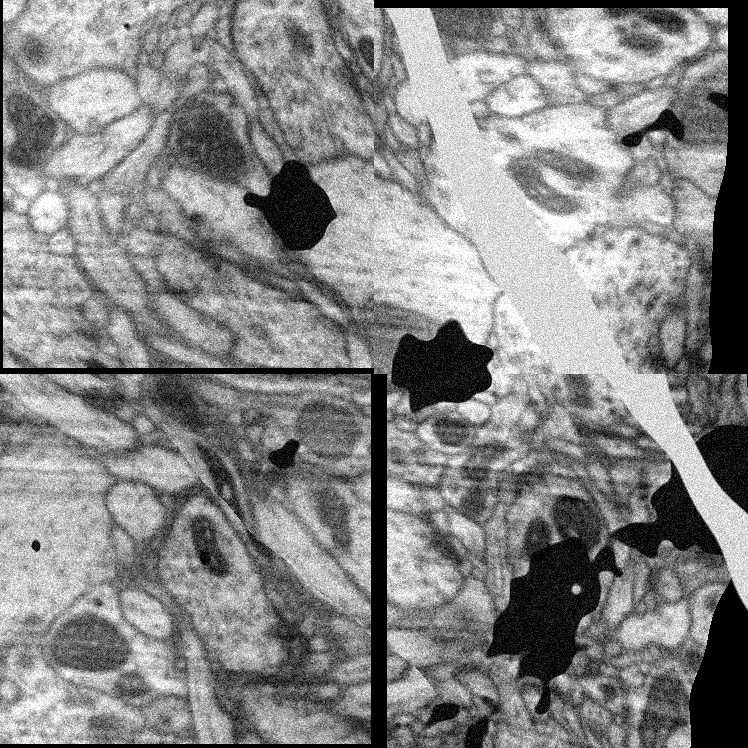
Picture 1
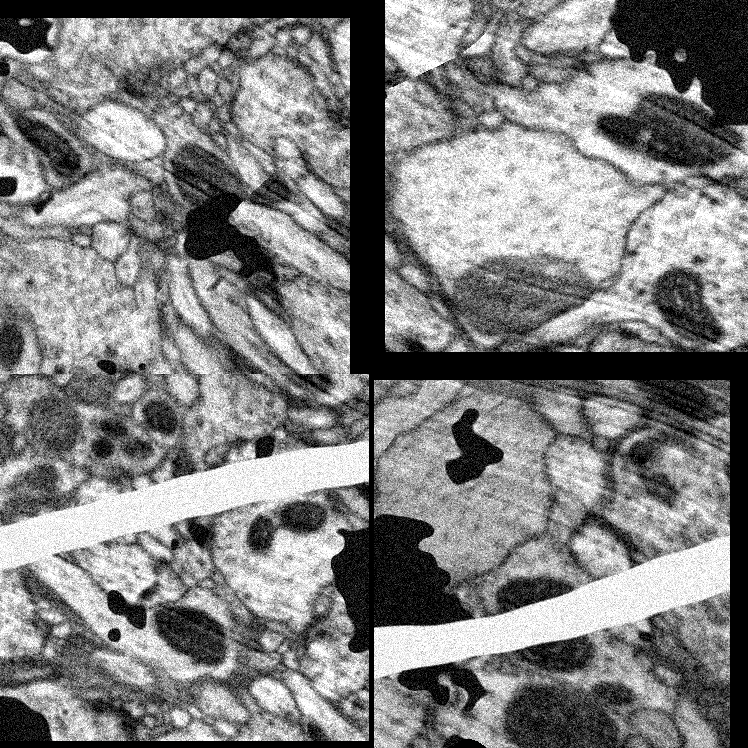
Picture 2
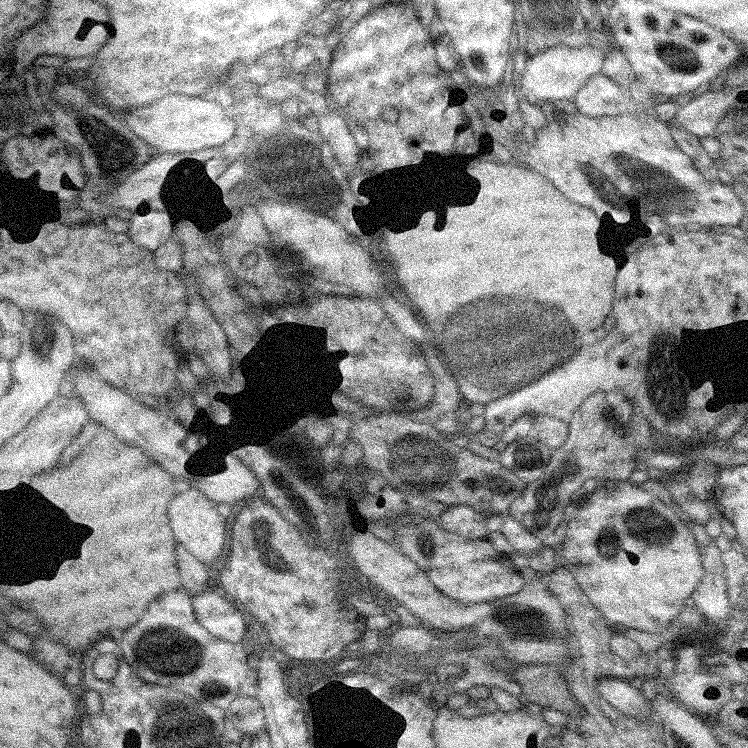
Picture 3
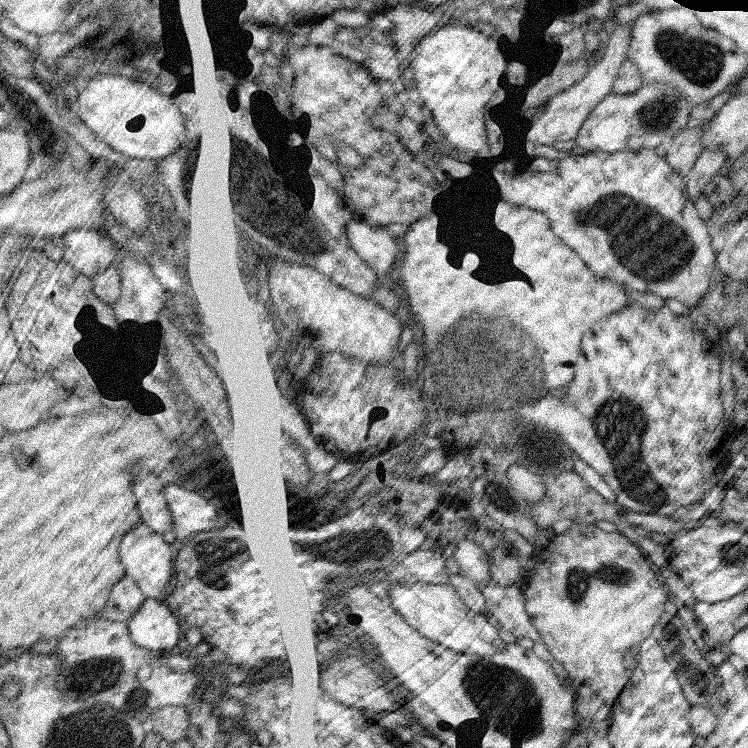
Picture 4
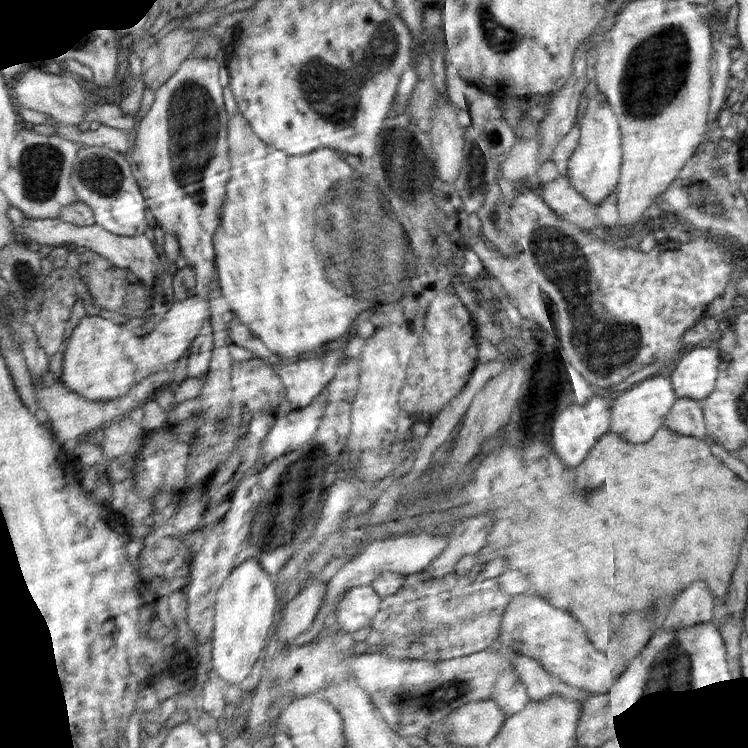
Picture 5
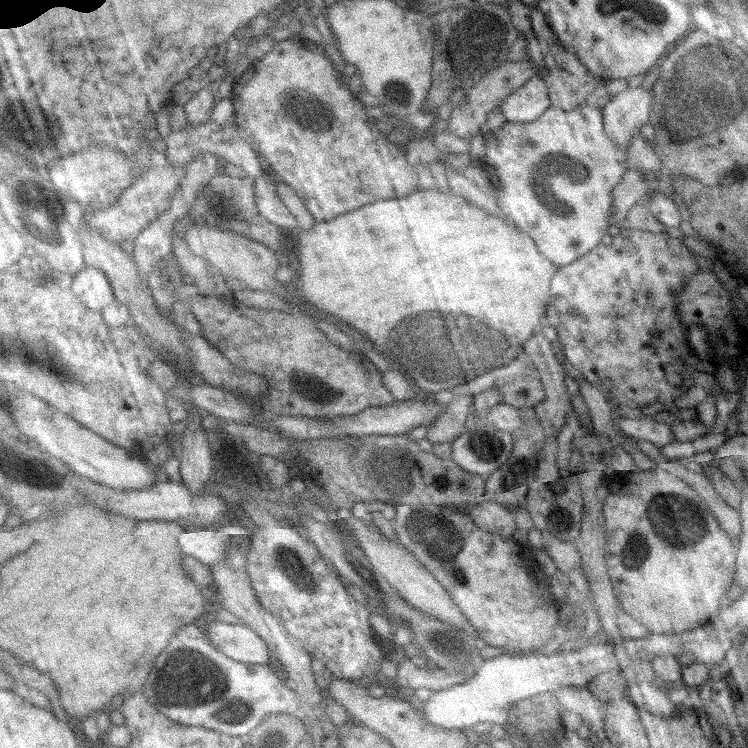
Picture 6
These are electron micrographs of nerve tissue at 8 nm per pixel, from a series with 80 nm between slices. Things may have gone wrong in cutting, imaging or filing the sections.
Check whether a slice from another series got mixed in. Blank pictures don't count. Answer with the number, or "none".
none

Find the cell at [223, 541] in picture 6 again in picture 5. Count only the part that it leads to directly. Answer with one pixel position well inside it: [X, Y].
[637, 413]

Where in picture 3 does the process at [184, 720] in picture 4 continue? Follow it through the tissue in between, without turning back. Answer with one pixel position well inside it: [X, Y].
[248, 715]

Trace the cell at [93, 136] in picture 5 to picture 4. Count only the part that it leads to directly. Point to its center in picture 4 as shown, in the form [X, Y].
[685, 150]

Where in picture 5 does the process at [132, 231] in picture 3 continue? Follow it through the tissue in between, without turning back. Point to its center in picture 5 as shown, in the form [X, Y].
[355, 609]

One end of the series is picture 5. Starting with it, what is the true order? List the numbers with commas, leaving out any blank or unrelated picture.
5, 4, 2, 3, 1, 6

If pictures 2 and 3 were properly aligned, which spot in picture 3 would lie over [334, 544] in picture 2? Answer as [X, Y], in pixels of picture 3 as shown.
[686, 555]

